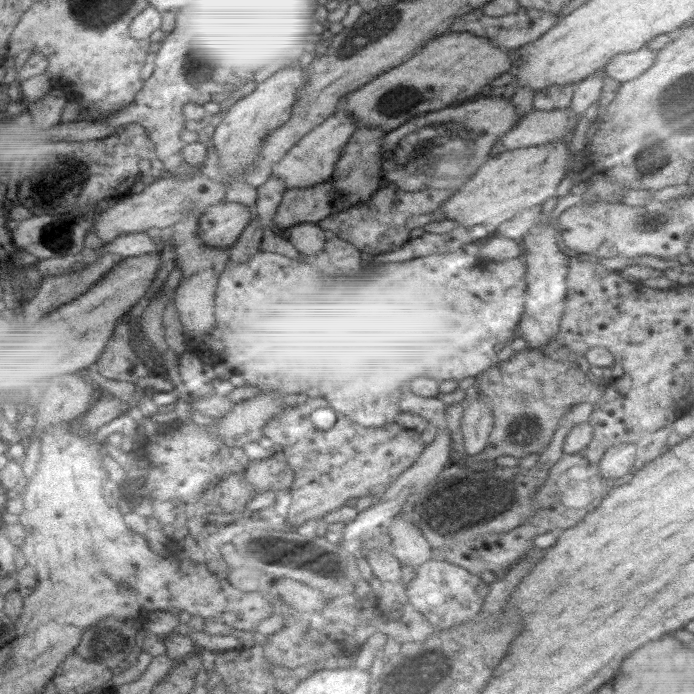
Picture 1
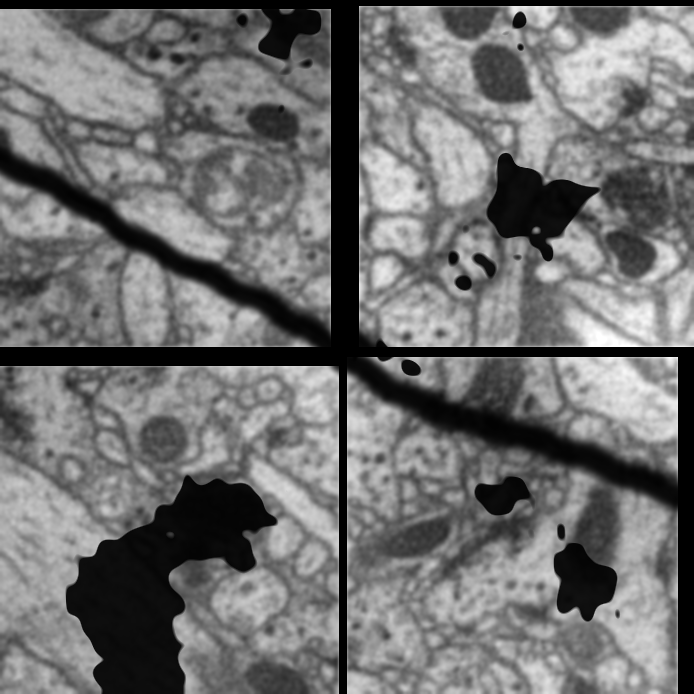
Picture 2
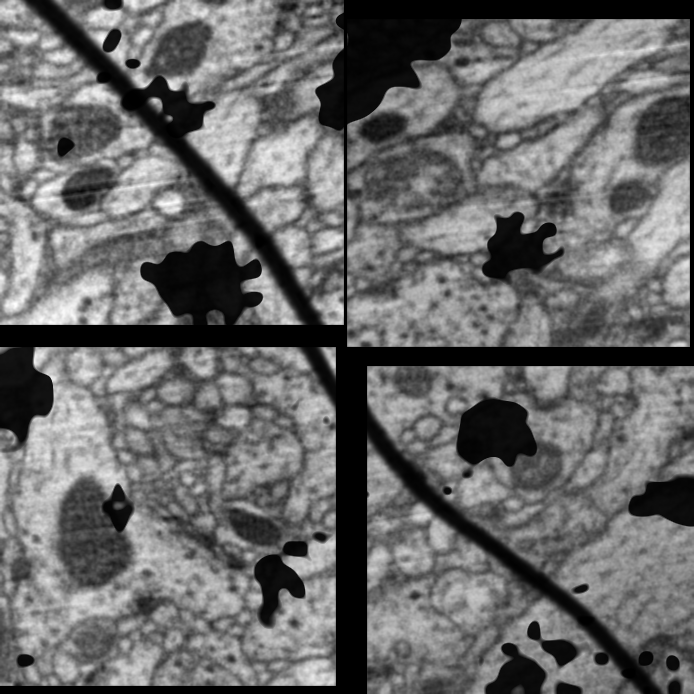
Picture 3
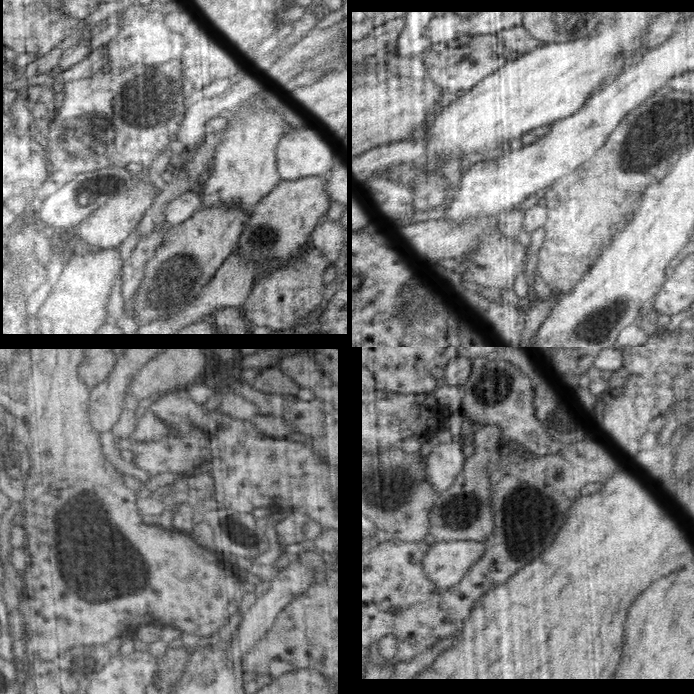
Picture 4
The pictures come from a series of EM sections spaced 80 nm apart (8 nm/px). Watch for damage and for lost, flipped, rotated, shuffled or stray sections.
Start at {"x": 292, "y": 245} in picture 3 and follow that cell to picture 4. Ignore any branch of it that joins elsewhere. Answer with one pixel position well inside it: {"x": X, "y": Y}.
{"x": 329, "y": 236}

